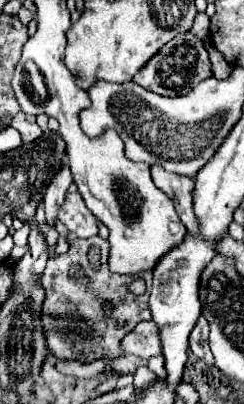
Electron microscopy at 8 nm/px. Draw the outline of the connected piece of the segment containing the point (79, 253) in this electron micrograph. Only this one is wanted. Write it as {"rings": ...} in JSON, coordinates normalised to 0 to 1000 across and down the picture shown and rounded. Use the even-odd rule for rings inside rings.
{"rings":[[[414,584],[365,589],[365,594],[299,594],[283,609],[283,624],[201,639],[193,663],[168,683],[168,708],[184,713],[184,748],[176,748],[176,812],[184,812],[184,837],[193,837],[193,866],[217,871],[242,886],[266,891],[332,891],[332,896],[381,896],[406,886],[471,891],[504,881],[504,866],[488,866],[496,837],[553,812],[561,797],[619,792],[619,767],[611,767],[611,728],[594,723],[586,733],[545,733],[520,718],[520,703],[545,693],[537,683],[496,683],[447,668],[447,594],[422,594]],[[373,609],[414,614],[414,663],[365,663],[373,653],[357,649],[357,619]],[[283,653],[332,653],[357,688],[373,688],[373,703],[389,718],[406,718],[406,738],[439,738],[471,757],[471,777],[455,787],[430,787],[422,772],[398,757],[389,733],[348,718],[340,698],[291,698],[283,688]]]}

